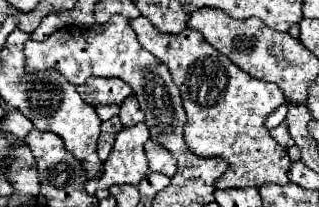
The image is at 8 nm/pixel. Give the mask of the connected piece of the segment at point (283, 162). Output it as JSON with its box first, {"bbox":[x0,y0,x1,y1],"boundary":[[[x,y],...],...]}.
{"bbox":[129,17,291,189],"boundary":[[[137,17],[129,21],[133,31],[139,37],[139,43],[153,53],[159,61],[163,61],[169,71],[171,77],[175,81],[175,85],[181,91],[181,99],[183,99],[183,107],[187,111],[187,125],[185,125],[185,143],[187,147],[201,157],[223,157],[229,161],[229,169],[223,177],[217,179],[215,187],[217,189],[247,189],[247,187],[261,187],[265,183],[275,183],[275,185],[285,185],[289,183],[289,165],[291,159],[285,151],[285,147],[281,147],[275,139],[271,139],[267,127],[265,127],[265,117],[279,105],[285,103],[285,95],[283,91],[267,81],[257,81],[255,77],[251,77],[249,73],[245,73],[243,69],[237,69],[237,65],[233,61],[229,61],[229,57],[217,53],[201,33],[193,31],[193,29],[185,29],[181,33],[169,35],[169,33],[161,33],[157,31],[149,19],[145,17]]]}

